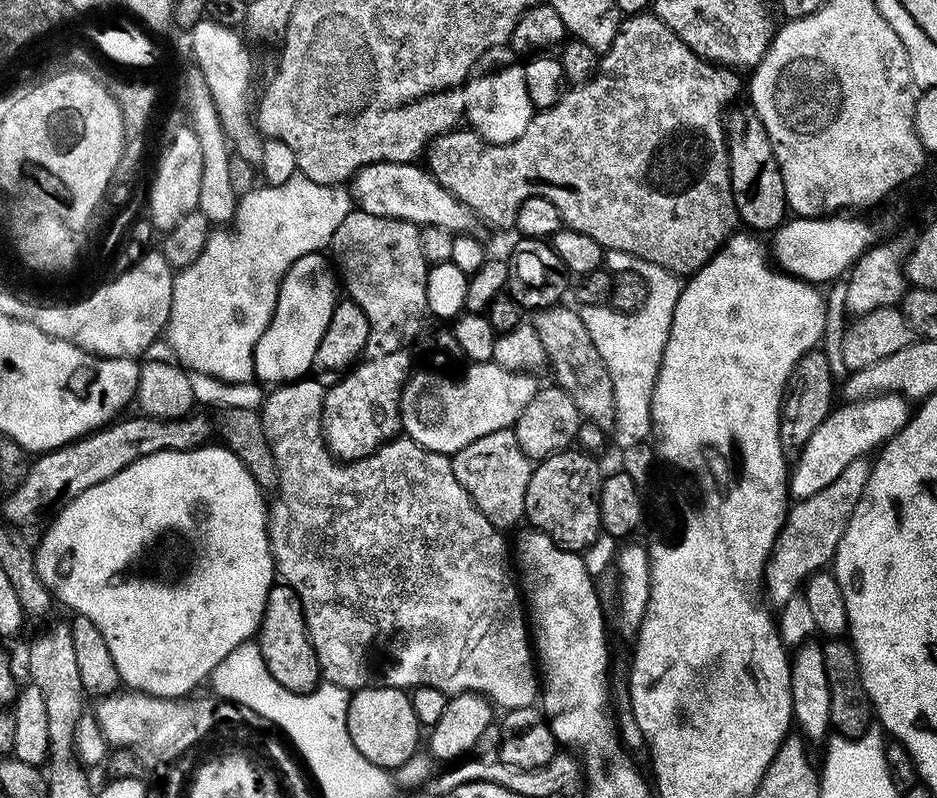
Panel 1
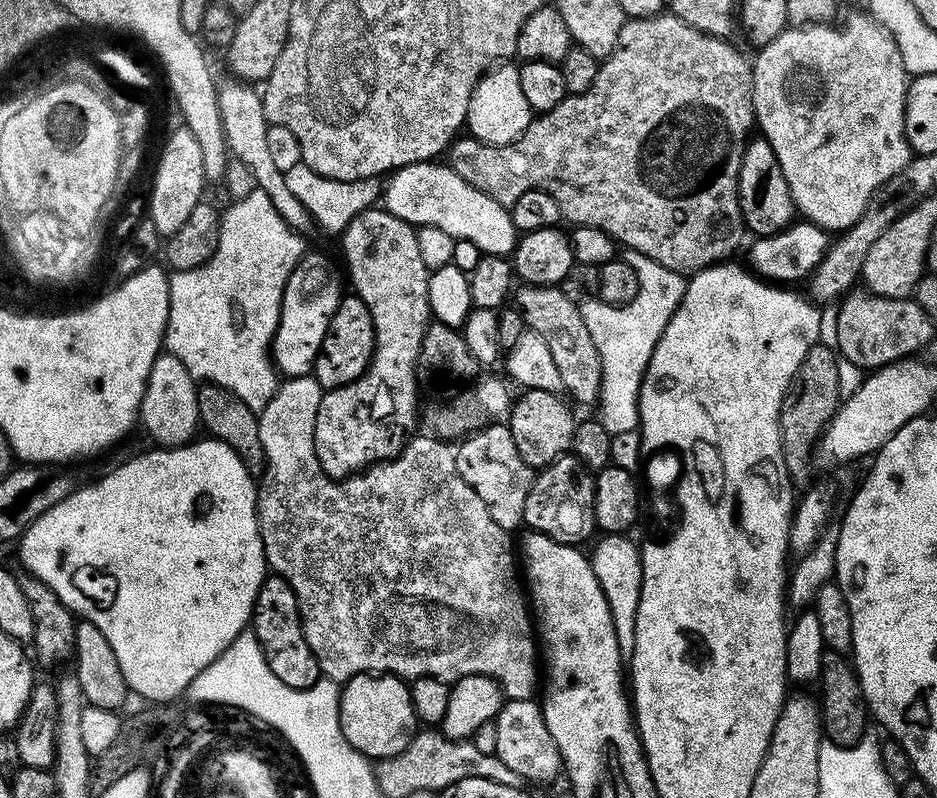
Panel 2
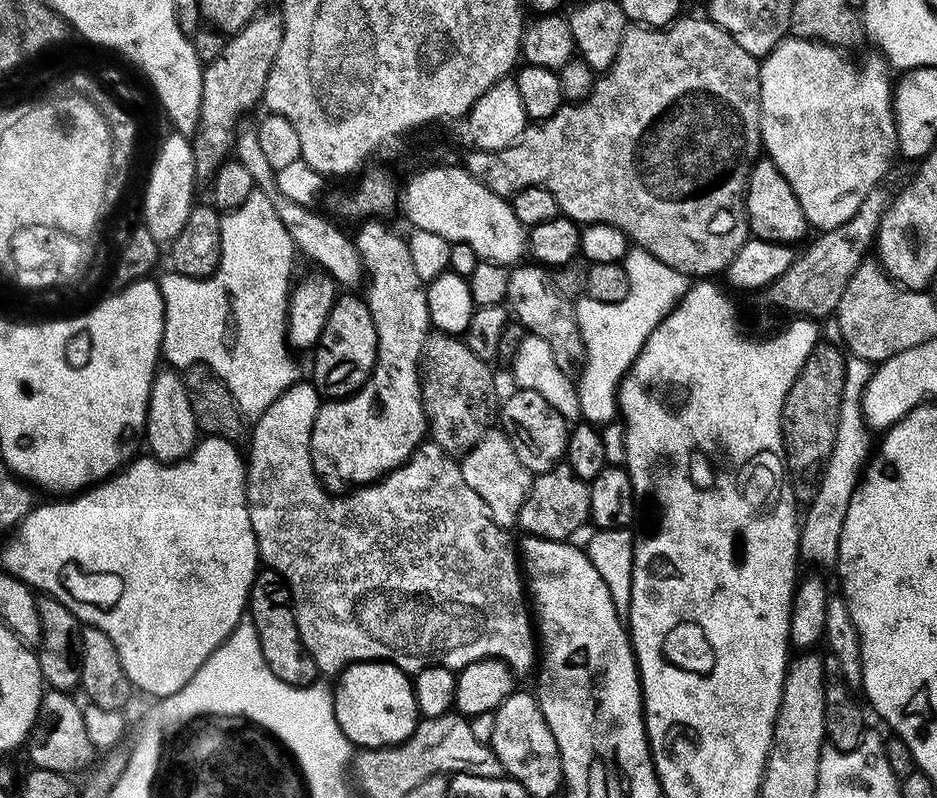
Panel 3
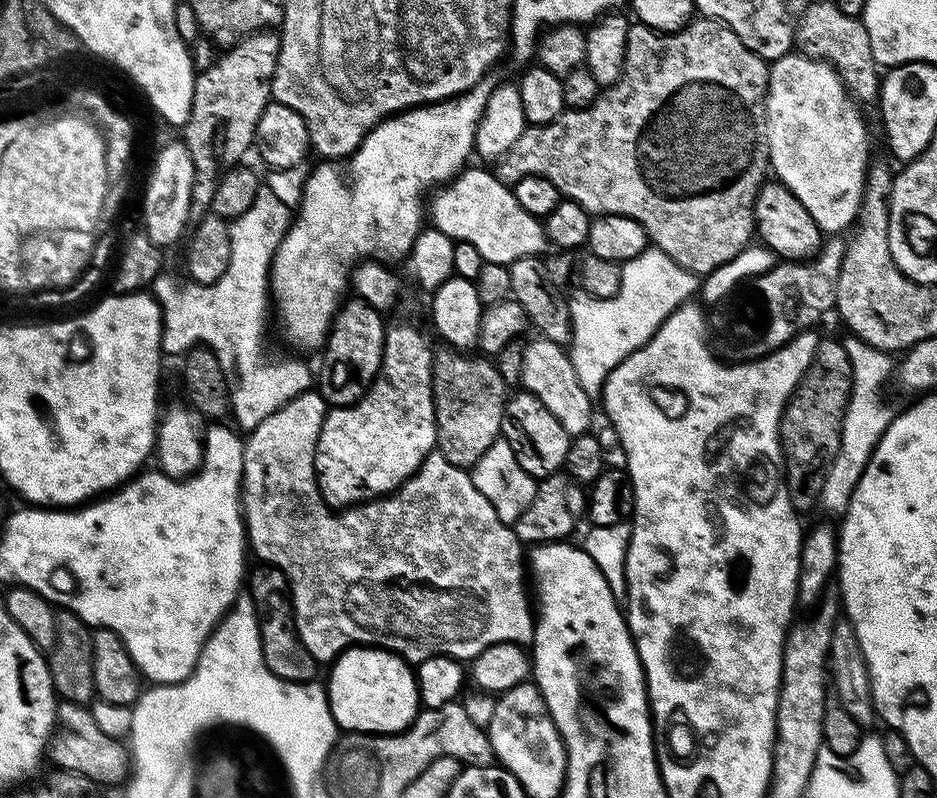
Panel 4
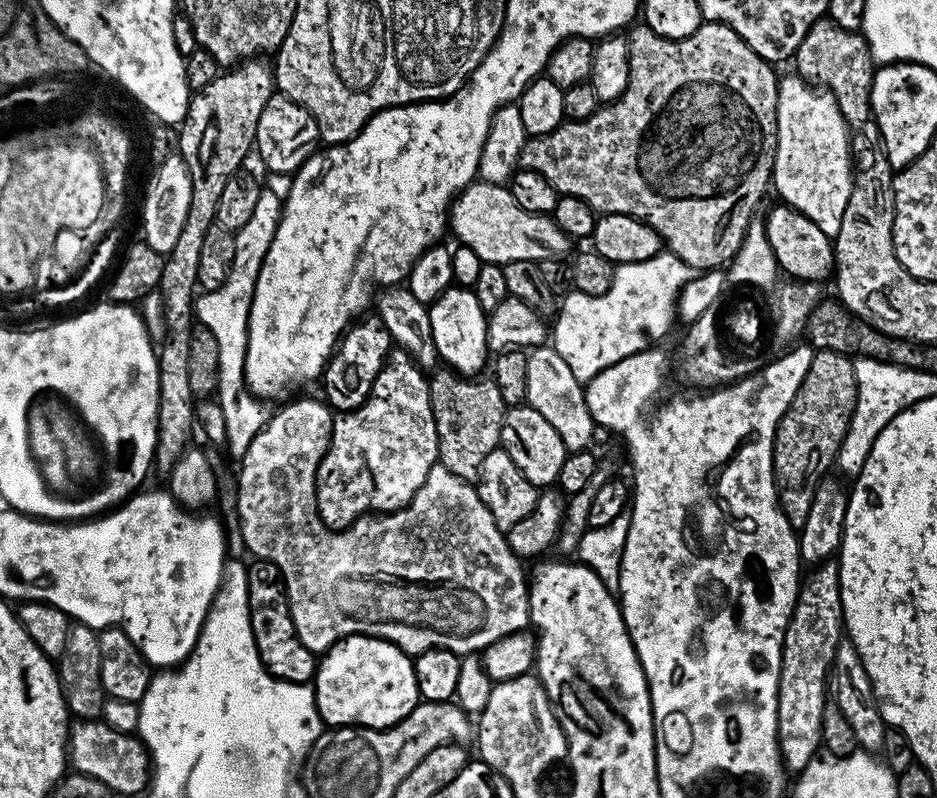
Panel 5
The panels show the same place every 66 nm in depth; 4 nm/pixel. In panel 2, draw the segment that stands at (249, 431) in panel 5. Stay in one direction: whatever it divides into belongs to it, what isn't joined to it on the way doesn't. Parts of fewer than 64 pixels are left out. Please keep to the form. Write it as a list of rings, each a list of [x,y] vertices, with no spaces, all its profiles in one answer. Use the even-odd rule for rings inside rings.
[[[256,187],[250,194],[246,194],[246,198],[241,200],[232,200],[229,208],[222,212],[218,220],[218,231],[214,236],[214,247],[211,249],[211,255],[204,264],[198,265],[194,269],[188,269],[185,272],[173,271],[168,281],[168,327],[166,329],[166,348],[171,355],[177,360],[188,360],[188,364],[192,364],[192,368],[196,368],[196,372],[204,372],[204,382],[211,382],[221,388],[231,392],[233,396],[237,396],[247,408],[259,410],[268,403],[268,399],[275,394],[278,387],[278,379],[272,373],[273,365],[270,363],[270,345],[279,326],[280,304],[283,301],[284,284],[287,282],[288,275],[291,274],[292,268],[295,267],[297,261],[301,260],[306,252],[302,237],[297,231],[292,229],[274,208],[269,195],[263,190]]]

